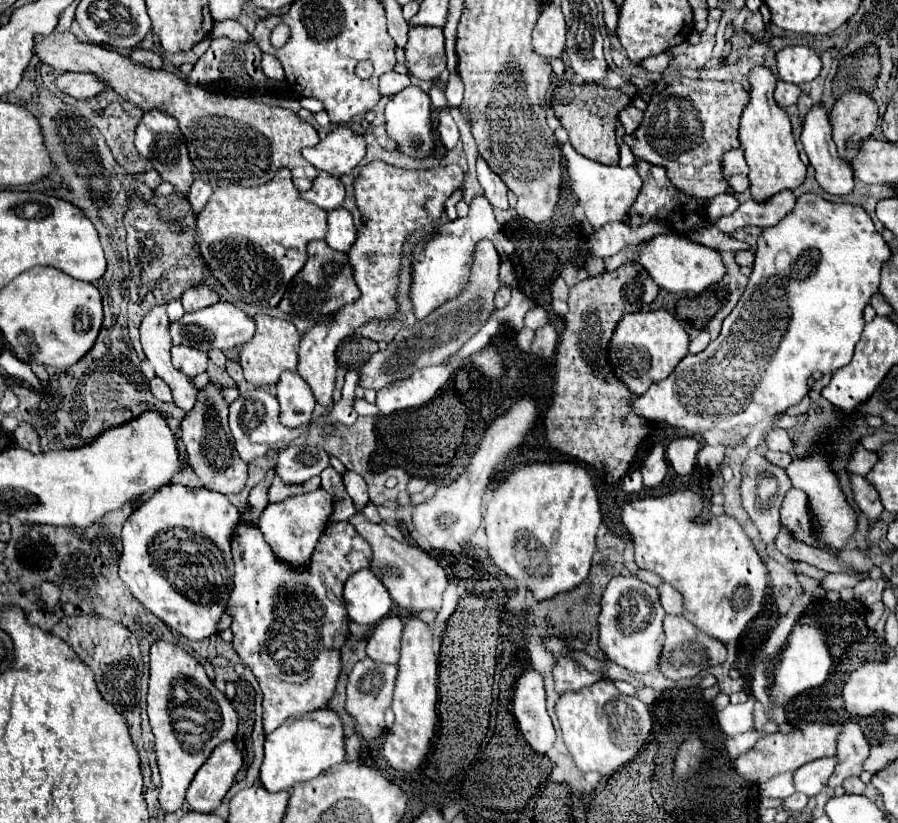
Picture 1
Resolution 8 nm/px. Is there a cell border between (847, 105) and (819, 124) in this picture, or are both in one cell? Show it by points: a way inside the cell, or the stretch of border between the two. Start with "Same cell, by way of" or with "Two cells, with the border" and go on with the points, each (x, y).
Two cells, with the border (829, 115), (830, 124), (833, 128), (832, 138), (833, 141), (836, 143), (838, 156), (844, 162), (847, 162), (850, 165)

